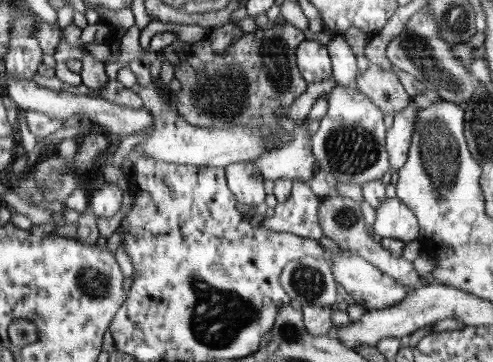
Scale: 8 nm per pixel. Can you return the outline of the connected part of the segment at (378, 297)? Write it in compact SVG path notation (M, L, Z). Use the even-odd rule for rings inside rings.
M343 250L342 255L333 255L332 258L331 269L336 282L338 282L336 284L344 288L345 292L355 300L356 304L362 304L367 311L400 304L404 298L415 290L415 288L400 286L397 280L384 274L376 265L370 264L358 253Z

